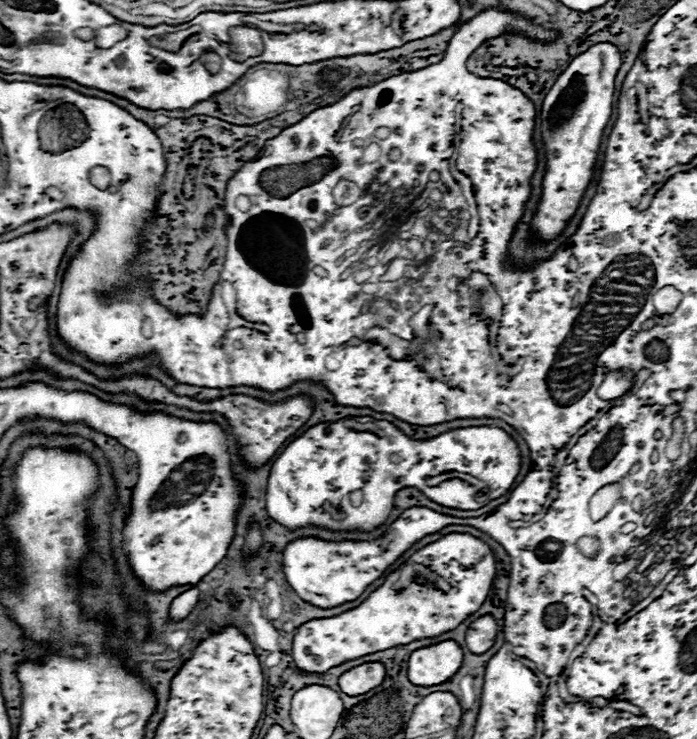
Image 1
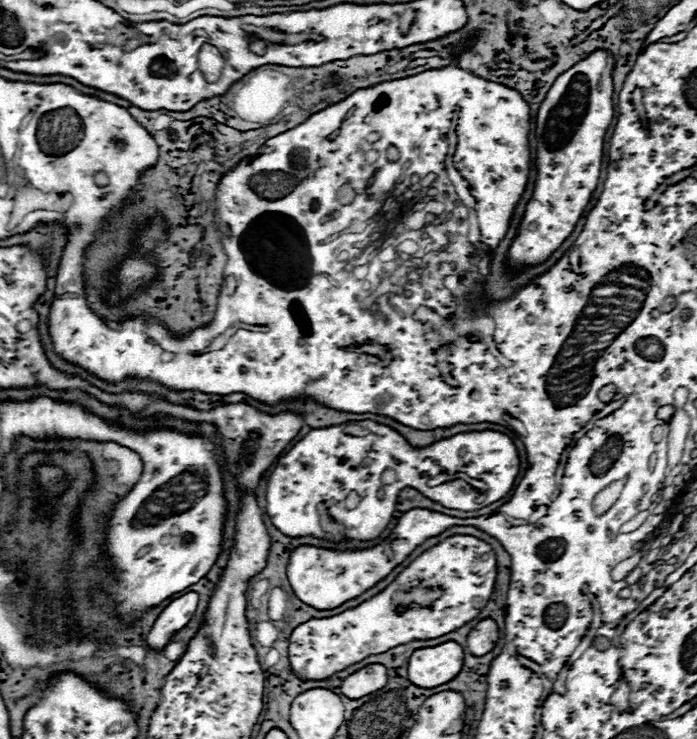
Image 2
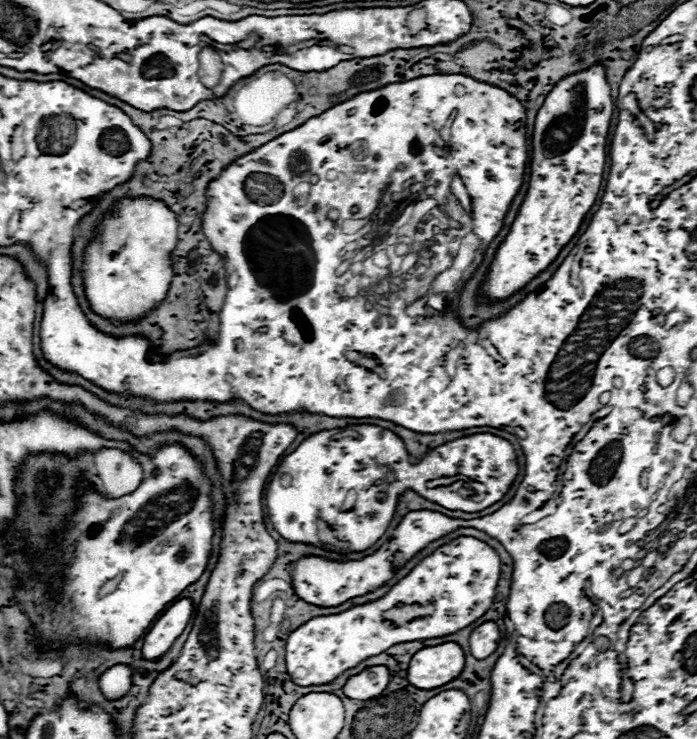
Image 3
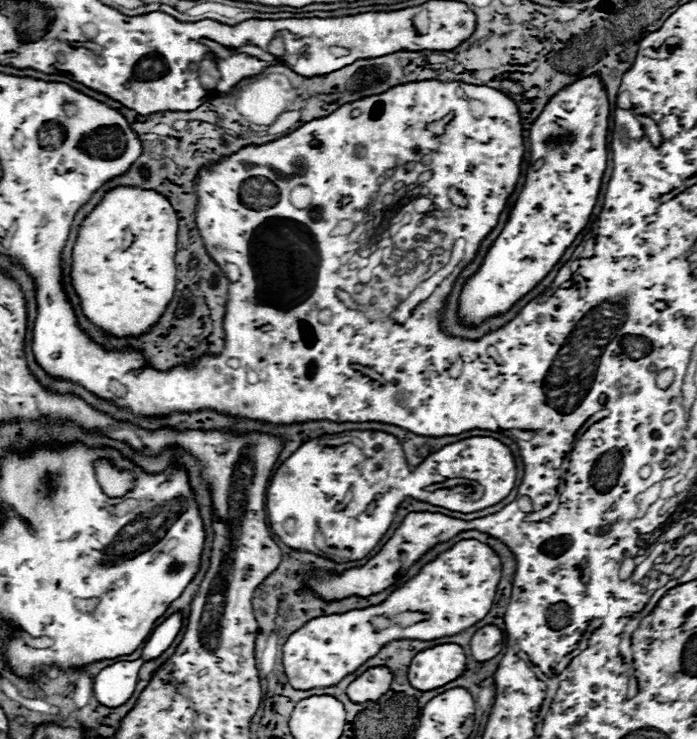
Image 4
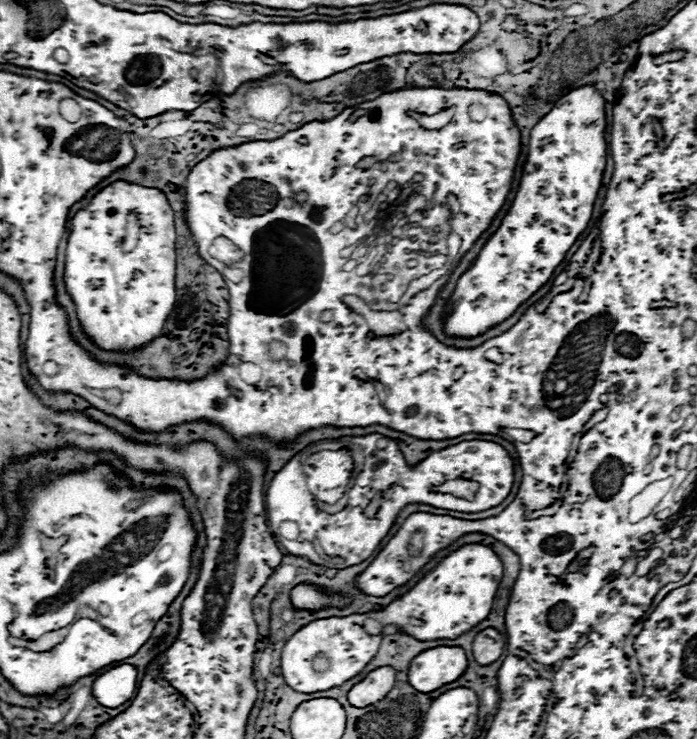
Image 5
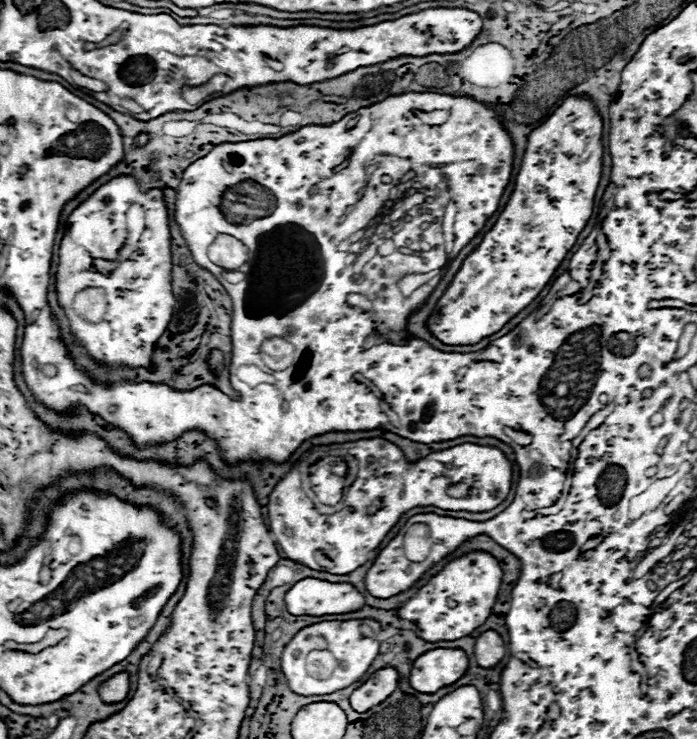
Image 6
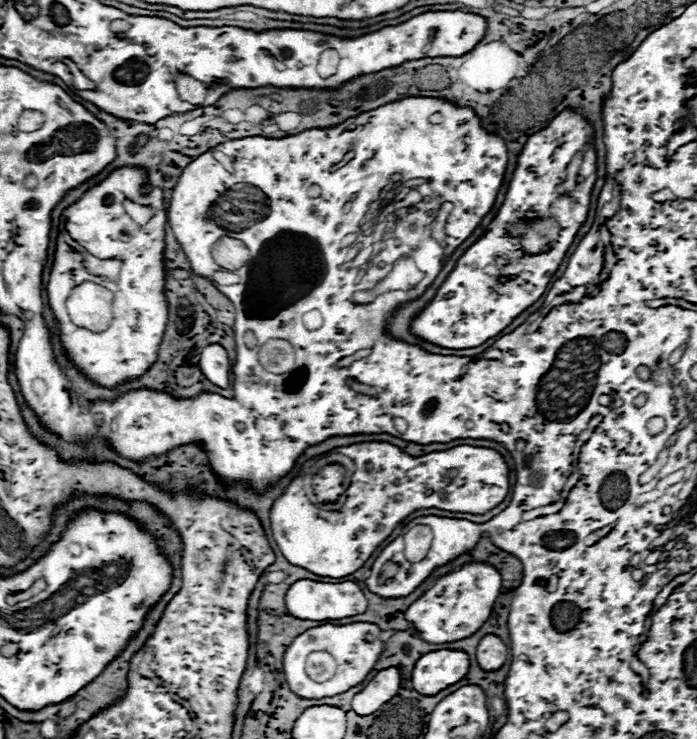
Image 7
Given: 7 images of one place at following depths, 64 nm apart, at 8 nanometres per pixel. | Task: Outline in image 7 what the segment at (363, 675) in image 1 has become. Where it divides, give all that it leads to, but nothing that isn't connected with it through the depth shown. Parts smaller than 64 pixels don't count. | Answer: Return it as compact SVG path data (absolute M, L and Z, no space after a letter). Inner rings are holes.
M386 668L378 672L374 680L352 698L352 710L358 712L358 716L374 714L398 694L400 682L402 682L402 676L398 668Z

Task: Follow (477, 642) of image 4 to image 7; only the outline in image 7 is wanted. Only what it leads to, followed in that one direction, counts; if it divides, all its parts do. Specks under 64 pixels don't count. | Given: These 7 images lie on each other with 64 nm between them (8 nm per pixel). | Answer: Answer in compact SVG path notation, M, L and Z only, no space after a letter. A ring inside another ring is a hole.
M488 634L480 640L478 648L476 648L476 658L478 658L478 664L482 670L486 672L494 672L494 670L500 670L506 662L506 656L508 656L508 648L506 644L494 636L494 634Z

